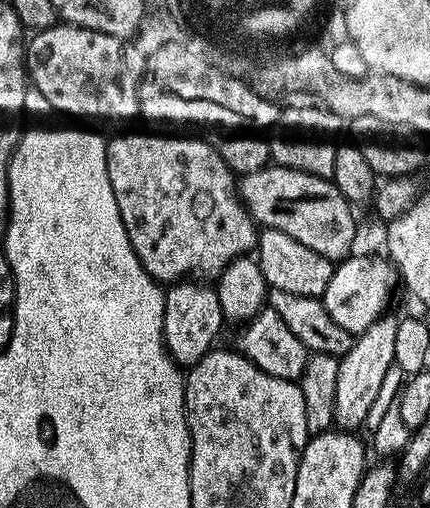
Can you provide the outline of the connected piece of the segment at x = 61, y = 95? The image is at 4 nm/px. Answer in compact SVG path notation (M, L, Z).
M53 23L42 29L34 38L29 38L26 45L26 72L33 88L48 99L51 110L59 109L70 117L87 117L90 121L126 121L129 117L137 118L138 88L146 70L147 54L141 53L133 40L125 37L104 35L100 31L88 31L65 23Z

